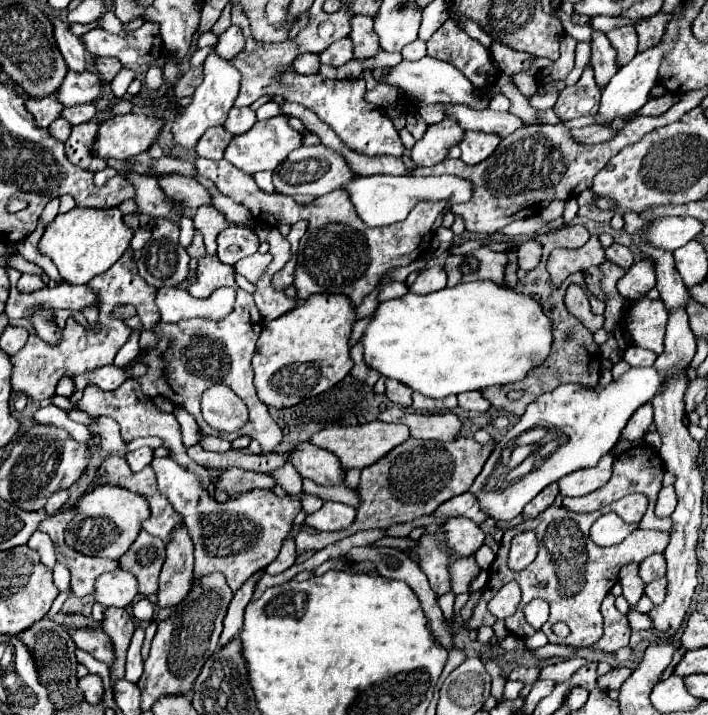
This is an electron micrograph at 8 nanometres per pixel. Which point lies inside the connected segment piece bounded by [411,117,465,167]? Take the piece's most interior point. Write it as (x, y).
(433, 148)

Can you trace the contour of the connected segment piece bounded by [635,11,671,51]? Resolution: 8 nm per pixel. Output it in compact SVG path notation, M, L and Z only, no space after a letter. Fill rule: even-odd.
M659 11L653 17L647 17L645 21L639 21L635 25L637 35L639 35L639 51L647 51L647 49L655 47L655 43L661 41L669 17L671 17L671 13L661 13Z

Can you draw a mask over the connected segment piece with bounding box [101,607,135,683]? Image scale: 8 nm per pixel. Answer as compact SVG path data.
M109 607L105 609L105 619L101 623L101 629L109 635L115 647L115 667L111 667L111 683L115 683L115 679L121 679L125 675L125 653L131 643L135 627L125 609Z

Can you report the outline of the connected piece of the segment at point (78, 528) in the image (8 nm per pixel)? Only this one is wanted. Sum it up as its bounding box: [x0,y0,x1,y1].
[65,487,149,561]

